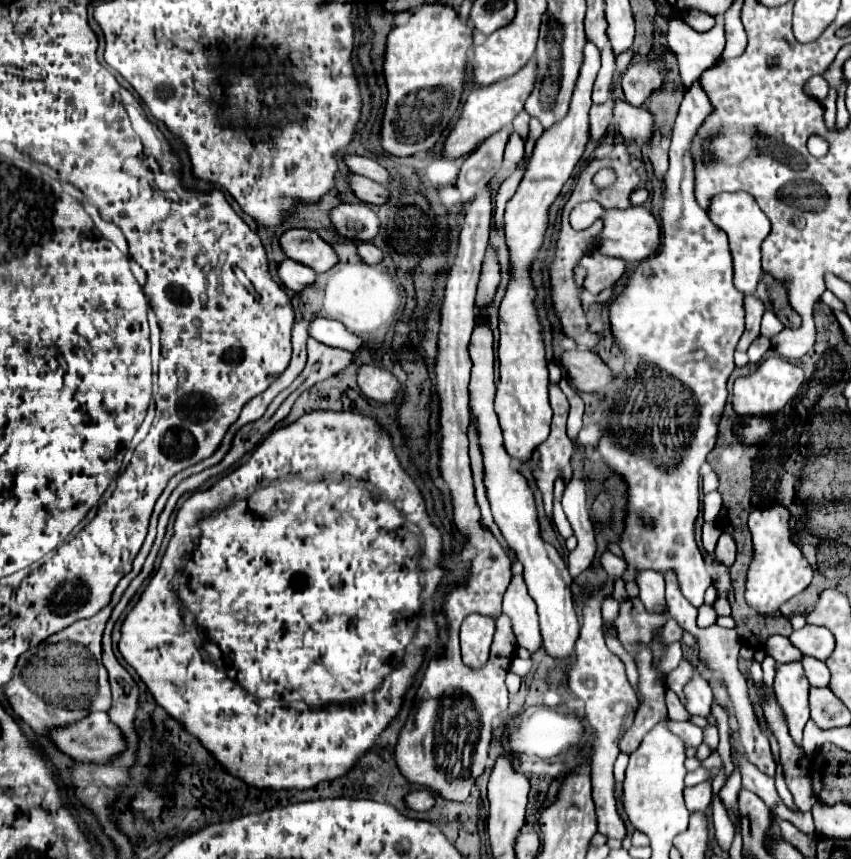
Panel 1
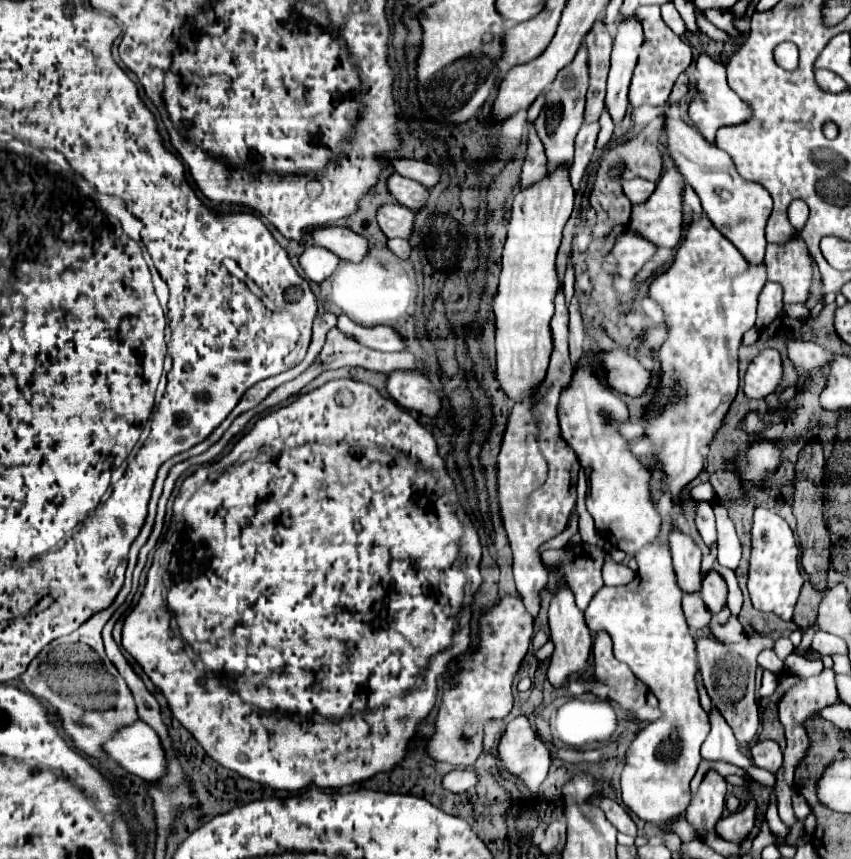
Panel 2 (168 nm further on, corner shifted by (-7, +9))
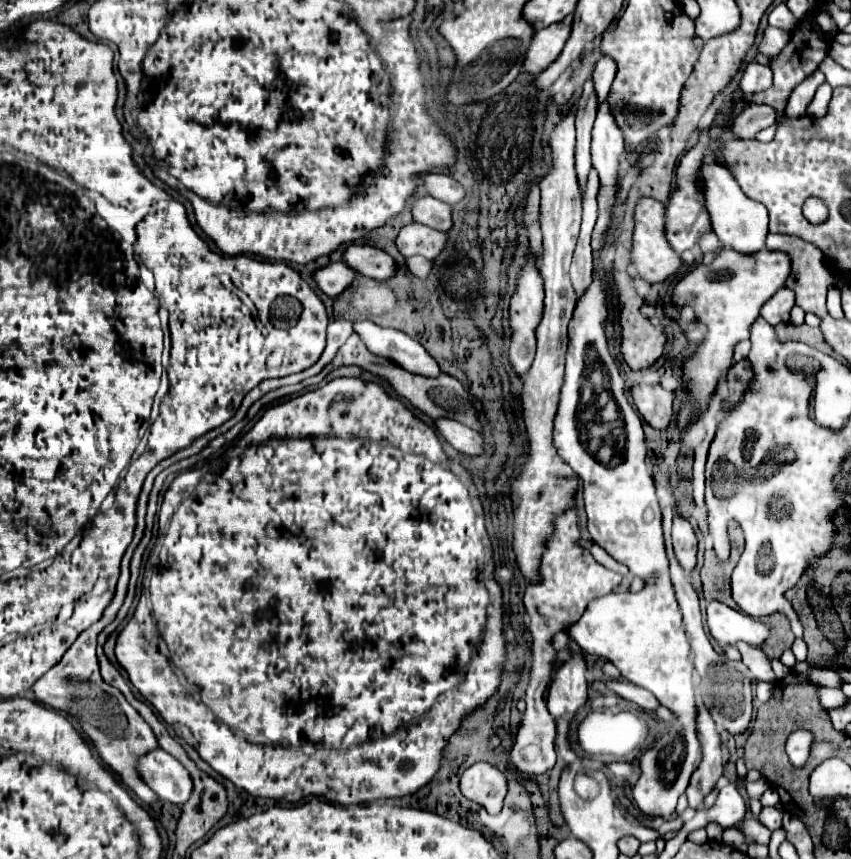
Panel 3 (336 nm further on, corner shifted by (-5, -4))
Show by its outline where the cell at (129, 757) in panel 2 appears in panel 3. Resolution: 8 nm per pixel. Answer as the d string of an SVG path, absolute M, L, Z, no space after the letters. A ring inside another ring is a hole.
M152 749L138 759L136 765L140 777L152 791L162 799L174 805L182 805L190 799L192 779L188 771L164 749Z

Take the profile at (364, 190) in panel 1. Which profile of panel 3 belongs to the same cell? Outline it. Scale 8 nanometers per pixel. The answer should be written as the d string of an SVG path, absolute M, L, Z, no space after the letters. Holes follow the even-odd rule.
M420 197L412 205L414 221L428 225L432 229L440 229L440 231L448 231L452 227L450 211L452 211L450 205L438 201L434 197Z

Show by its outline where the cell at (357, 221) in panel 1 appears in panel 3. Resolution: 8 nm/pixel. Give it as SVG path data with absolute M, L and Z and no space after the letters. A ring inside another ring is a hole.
M410 223L400 229L394 243L404 257L422 255L426 259L434 259L446 245L446 233L420 223Z

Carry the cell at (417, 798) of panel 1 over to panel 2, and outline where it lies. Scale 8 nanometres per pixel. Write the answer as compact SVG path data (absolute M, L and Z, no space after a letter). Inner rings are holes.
M462 768L452 770L442 780L442 786L446 790L450 790L450 792L464 792L464 790L476 786L476 784L478 784L478 774L474 770L470 770L470 768L466 768L466 770L462 770Z

